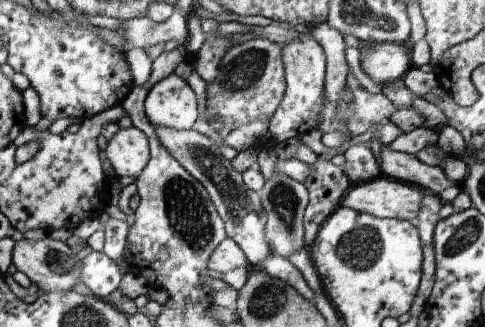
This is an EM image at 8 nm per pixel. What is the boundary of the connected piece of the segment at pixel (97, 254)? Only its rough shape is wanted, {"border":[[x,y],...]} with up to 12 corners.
{"border":[[102,251],[79,265],[79,282],[98,298],[122,283],[122,271]]}

